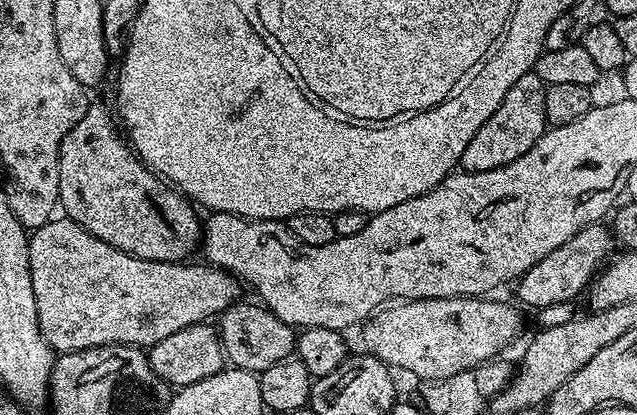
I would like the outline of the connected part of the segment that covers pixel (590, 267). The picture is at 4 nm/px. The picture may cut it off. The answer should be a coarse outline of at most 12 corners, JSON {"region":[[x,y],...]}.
{"region":[[590,224],[518,277],[519,305],[574,302],[611,259]]}

